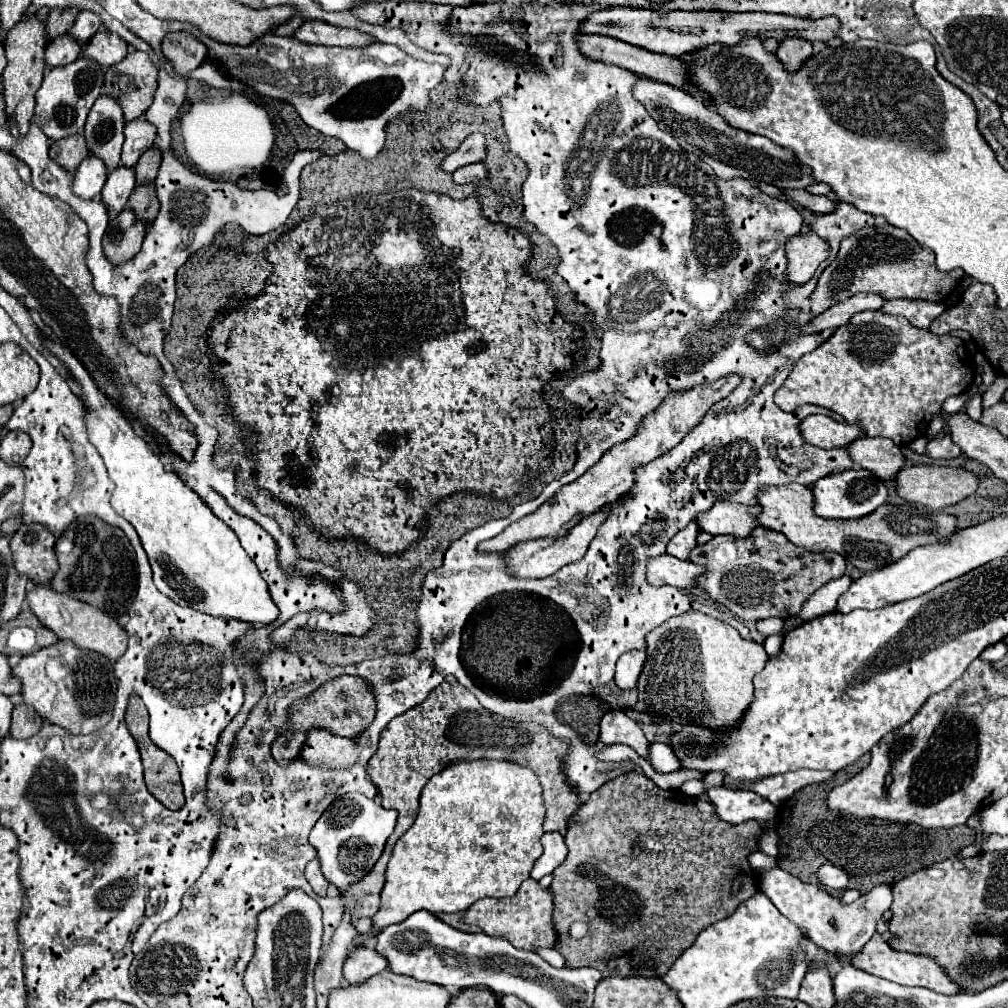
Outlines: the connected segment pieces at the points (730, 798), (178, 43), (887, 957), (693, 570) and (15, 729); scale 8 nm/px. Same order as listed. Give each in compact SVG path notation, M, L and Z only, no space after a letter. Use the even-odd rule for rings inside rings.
M713 786L707 794L709 802L715 806L717 818L731 824L739 824L745 820L769 822L777 816L777 808L769 800L749 790L729 790L723 786Z
M173 32L163 40L163 54L173 62L181 76L195 70L207 56L205 44L189 32Z
M875 934L861 952L857 952L855 956L849 958L851 964L855 964L857 968L863 968L865 972L897 982L901 986L923 986L941 994L959 994L961 988L943 972L943 968L929 956L917 956L917 954L909 954L909 952L895 952L879 934Z
M663 554L659 558L651 558L647 562L647 578L653 586L675 586L675 588L695 588L697 578L705 574L705 568L693 564L693 562L683 562L675 556Z
M23 702L15 706L13 722L11 722L13 738L31 738L41 730L41 726L43 726L43 718L35 712L35 708L29 708Z

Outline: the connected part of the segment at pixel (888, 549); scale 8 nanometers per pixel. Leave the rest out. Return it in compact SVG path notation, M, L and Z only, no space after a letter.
M803 484L765 488L757 496L757 500L763 506L763 512L759 516L761 526L785 534L793 544L803 546L811 552L837 552L863 572L885 568L917 546L947 542L949 536L959 530L955 516L945 512L931 512L921 504L909 502L883 504L873 512L873 516L855 520L827 520L813 512L813 492Z

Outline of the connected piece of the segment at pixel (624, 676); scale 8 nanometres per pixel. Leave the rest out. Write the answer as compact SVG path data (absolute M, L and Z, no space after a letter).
M631 650L625 652L619 660L617 660L617 672L615 672L615 684L621 690L633 690L637 686L641 668L645 664L645 652L643 650Z

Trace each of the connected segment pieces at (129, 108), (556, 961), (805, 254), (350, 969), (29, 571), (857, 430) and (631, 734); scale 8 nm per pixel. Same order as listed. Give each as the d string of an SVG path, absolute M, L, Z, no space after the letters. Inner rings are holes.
M131 52L105 74L105 94L121 102L125 120L145 114L157 90L157 66L147 52Z
M539 950L537 952L545 962L549 962L553 968L565 968L565 958L557 950Z
M805 232L787 244L787 270L789 284L805 284L813 278L819 264L829 256L829 246L815 232Z
M361 946L361 948L353 948L351 956L347 956L343 966L343 976L349 984L363 984L365 980L379 974L385 968L387 968L387 960L383 956L379 956L373 948Z
M23 524L11 538L15 568L37 584L45 584L57 572L55 536L43 524Z
M817 414L801 422L801 434L809 444L819 448L847 448L853 440L865 436L865 430L857 422L837 422Z
M609 710L601 720L601 736L603 744L627 744L641 758L649 760L649 742L643 736L637 722L627 718L621 710Z

